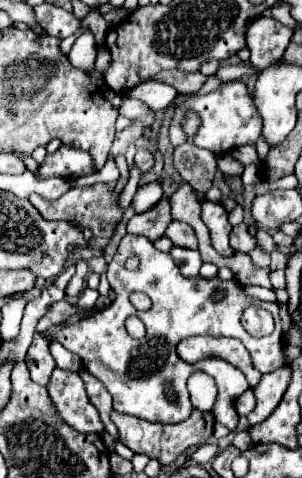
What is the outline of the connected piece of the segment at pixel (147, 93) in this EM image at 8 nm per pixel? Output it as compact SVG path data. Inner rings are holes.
M143 82L129 94L121 94L121 98L137 98L149 104L153 110L165 108L173 98L177 96L177 90L163 82Z

